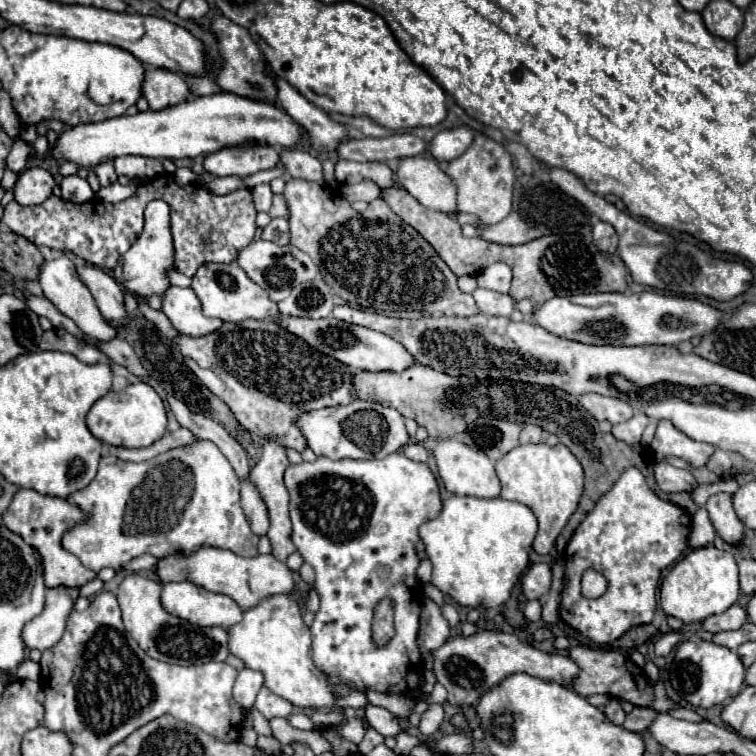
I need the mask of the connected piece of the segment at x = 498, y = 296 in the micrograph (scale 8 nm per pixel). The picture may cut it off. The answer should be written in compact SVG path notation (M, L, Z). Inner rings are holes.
M475 289L473 291L473 299L477 303L479 313L485 315L499 315L499 317L509 317L513 313L513 305L515 299L511 299L505 293L497 293L491 289Z

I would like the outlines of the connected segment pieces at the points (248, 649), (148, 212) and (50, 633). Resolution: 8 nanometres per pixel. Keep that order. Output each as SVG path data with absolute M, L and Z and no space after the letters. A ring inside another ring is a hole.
M293 595L263 597L255 607L245 609L241 623L231 625L227 633L229 651L235 657L239 657L245 663L245 667L261 671L265 677L265 685L275 695L291 701L295 707L363 709L369 703L363 693L351 693L343 699L337 699L333 695L327 677L311 661L311 631L303 623L299 601Z
M151 201L145 209L145 229L135 245L119 257L117 267L113 269L115 279L131 293L147 299L149 295L163 295L163 289L169 287L167 271L173 267L173 237L169 229L169 205L165 201Z
M71 587L47 589L43 613L33 617L23 627L21 637L25 647L39 651L51 649L63 635L67 615L73 611L77 597L79 597L79 589L71 589Z

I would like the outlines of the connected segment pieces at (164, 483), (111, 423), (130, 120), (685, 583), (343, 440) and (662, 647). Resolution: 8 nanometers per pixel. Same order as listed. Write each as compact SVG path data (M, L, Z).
M195 441L195 443L189 443L185 447L177 447L177 449L169 449L161 455L157 455L155 459L151 461L143 461L143 463L129 463L129 461L119 461L117 457L101 457L101 463L99 463L99 471L97 471L97 477L81 491L73 493L67 497L69 503L77 505L85 515L87 515L87 521L81 525L73 525L71 529L65 531L63 539L61 539L61 545L63 549L67 549L69 553L73 553L75 557L79 557L79 561L87 567L87 569L93 569L93 571L101 571L103 567L111 567L111 569L121 569L127 561L131 561L133 557L139 557L143 553L151 553L155 557L165 557L167 553L177 553L177 551L185 551L185 553L191 553L191 549L199 549L199 545L211 545L211 547L219 547L219 549L229 549L241 557L255 557L259 554L258 542L259 537L255 533L251 533L249 529L249 523L243 513L241 505L239 505L239 479L231 467L231 463L227 461L227 457L219 451L219 447L211 441Z
M135 383L127 385L123 391L109 391L95 401L87 413L87 427L97 439L115 447L147 447L167 431L167 415L163 401L153 387L147 383Z
M215 93L207 97L193 97L179 105L161 111L145 111L137 115L121 115L101 123L77 125L63 131L53 147L55 159L75 161L81 167L95 167L103 161L113 161L121 155L141 155L155 159L181 159L215 153L227 145L269 143L293 147L301 141L299 129L291 125L291 117L281 107L263 101L247 101L231 93Z
M701 547L681 557L665 575L659 587L659 605L667 615L677 617L683 623L693 623L723 613L727 607L737 603L739 593L739 571L733 555L717 547Z
M353 399L353 403L349 405L305 411L295 419L295 425L303 433L307 445L313 449L315 455L323 455L329 459L383 459L391 453L401 451L409 443L403 421L403 415L391 407Z
M667 633L667 635L663 635L657 643L655 643L655 655L663 655L663 657L667 657L669 653L671 653L671 649L679 643L679 633Z

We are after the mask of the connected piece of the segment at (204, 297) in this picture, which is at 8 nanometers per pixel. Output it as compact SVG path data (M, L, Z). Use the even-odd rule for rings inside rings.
M205 263L197 269L197 273L193 275L193 283L191 289L197 293L201 307L203 307L203 315L207 317L217 317L221 321L245 321L245 319L271 319L277 315L277 305L267 297L267 293L263 293L263 289L259 289L259 285L255 285L245 273L243 269L239 269L237 263L229 263L229 265L219 265L219 263Z

